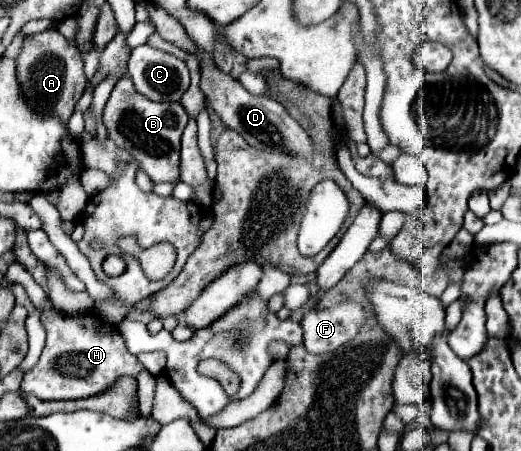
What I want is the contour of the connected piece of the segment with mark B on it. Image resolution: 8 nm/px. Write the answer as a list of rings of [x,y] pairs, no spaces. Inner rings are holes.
[[[124,75],[102,113],[104,127],[108,129],[108,137],[120,147],[132,153],[132,159],[138,161],[140,169],[152,181],[178,181],[178,163],[180,163],[180,137],[188,123],[188,113],[180,103],[156,103],[148,97],[140,95],[134,89],[134,83],[128,75]]]

